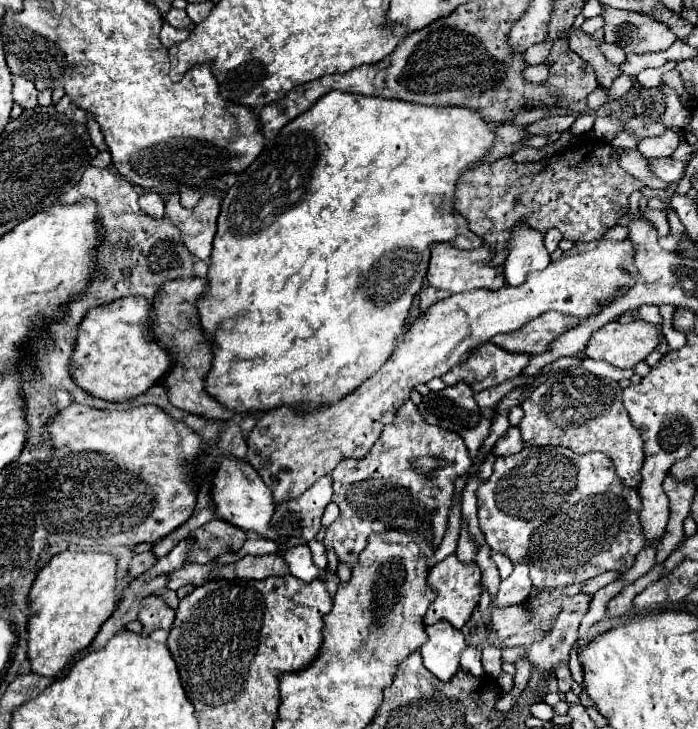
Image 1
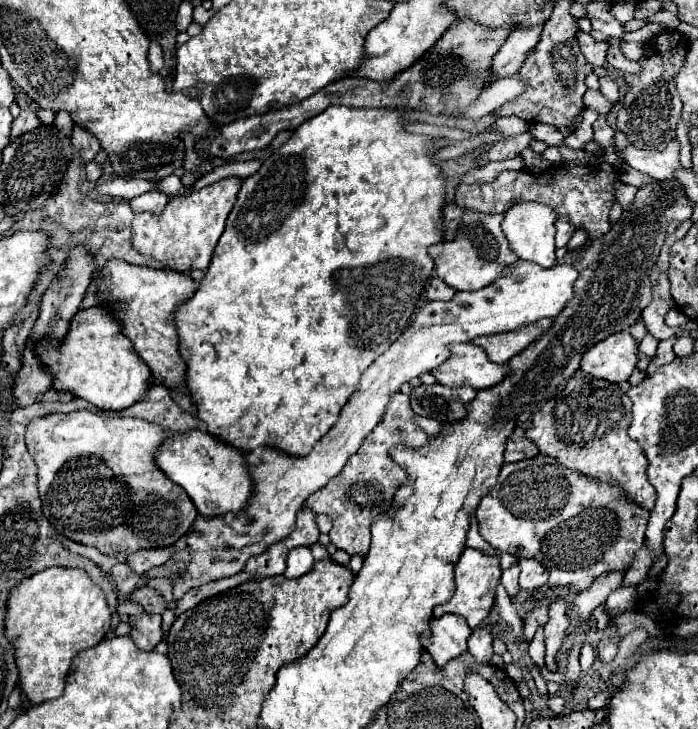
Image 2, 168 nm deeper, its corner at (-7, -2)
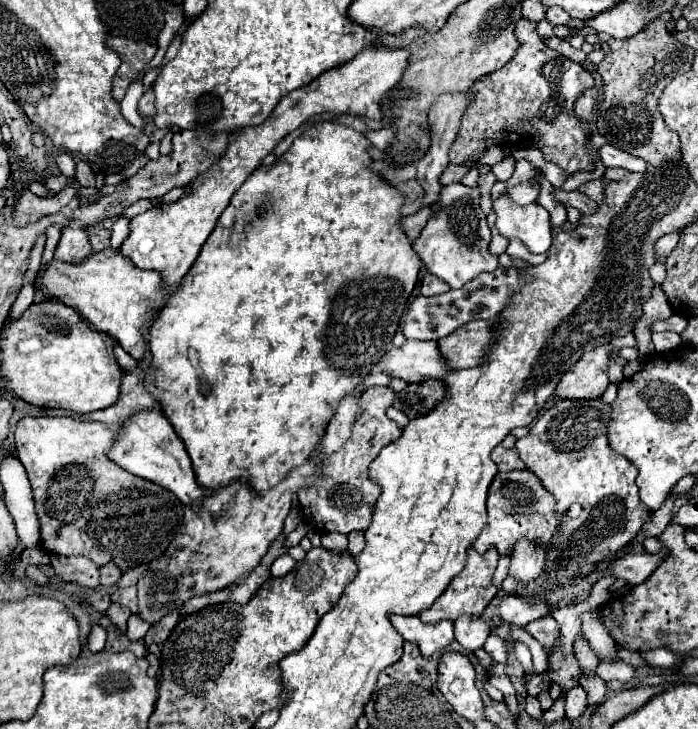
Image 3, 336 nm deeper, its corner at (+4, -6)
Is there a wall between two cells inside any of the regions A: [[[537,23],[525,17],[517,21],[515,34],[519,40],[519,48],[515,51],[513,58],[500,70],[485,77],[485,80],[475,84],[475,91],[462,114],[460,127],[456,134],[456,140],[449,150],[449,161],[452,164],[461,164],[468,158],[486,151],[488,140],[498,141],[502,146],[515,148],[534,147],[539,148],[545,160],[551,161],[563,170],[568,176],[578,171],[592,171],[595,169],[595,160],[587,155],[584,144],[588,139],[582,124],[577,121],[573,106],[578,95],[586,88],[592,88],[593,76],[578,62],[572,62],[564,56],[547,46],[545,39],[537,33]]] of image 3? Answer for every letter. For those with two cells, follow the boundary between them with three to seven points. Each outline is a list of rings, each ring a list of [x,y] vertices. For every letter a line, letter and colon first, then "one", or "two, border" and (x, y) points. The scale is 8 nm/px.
A: one

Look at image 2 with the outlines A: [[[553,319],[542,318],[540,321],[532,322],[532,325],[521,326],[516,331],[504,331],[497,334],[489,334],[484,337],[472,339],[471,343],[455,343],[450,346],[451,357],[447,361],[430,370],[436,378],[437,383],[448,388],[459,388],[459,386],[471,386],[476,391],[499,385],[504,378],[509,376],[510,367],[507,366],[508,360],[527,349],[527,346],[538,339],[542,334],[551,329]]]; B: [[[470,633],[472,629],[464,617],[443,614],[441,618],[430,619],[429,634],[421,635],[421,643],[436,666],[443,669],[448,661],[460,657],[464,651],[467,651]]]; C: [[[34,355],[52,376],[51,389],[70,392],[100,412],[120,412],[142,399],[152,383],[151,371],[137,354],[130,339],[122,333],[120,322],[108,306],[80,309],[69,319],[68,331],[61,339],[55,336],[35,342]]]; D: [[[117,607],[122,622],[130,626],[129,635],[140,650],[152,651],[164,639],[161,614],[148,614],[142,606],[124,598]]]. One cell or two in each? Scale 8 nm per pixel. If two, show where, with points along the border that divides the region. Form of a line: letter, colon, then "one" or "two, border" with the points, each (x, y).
A: two, border (471, 343), (477, 345), (491, 361), (506, 364)
B: one
C: one
D: one

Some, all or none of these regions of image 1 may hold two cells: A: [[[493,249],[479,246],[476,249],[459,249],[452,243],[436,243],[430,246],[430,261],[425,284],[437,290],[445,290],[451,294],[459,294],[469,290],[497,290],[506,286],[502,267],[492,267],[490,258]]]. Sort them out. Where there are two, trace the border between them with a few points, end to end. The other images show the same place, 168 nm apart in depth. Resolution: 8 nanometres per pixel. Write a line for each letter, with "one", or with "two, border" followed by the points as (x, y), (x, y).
A: one

